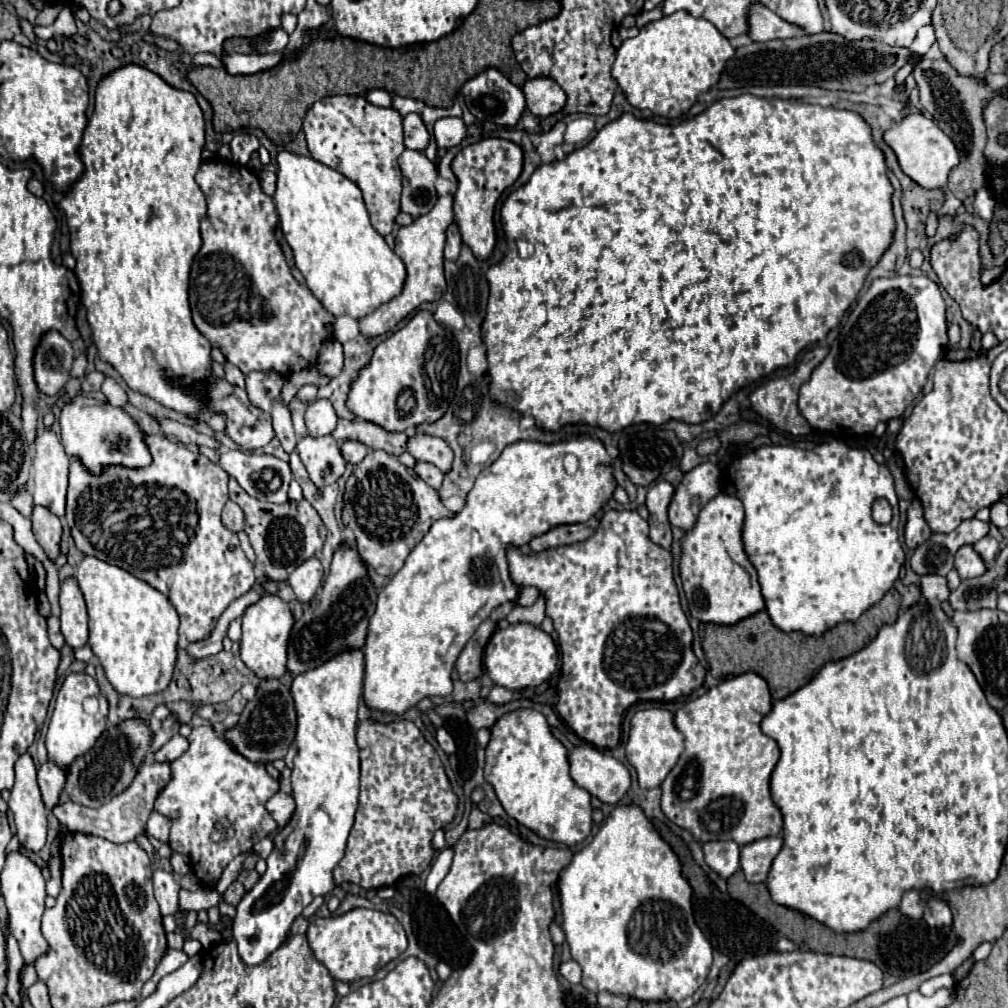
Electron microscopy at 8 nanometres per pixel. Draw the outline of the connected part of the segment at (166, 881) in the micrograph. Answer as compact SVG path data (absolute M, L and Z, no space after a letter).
M156 869L152 875L154 883L154 897L160 903L160 913L170 915L178 909L178 891L180 885L172 873L166 873L162 869Z

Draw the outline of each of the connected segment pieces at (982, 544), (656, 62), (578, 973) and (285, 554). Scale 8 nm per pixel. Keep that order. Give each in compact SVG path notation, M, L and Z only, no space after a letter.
M986 535L986 537L982 537L978 543L974 543L974 549L980 553L980 557L982 557L984 561L992 561L992 559L998 555L1000 545L998 545L998 541L996 541L994 537Z
M676 11L658 21L650 21L636 37L622 43L616 53L612 77L618 81L632 107L678 119L692 109L700 95L720 81L732 55L734 47L710 21L696 19L686 11Z
M566 961L560 965L560 973L564 979L568 979L570 983L580 983L580 977L582 977L582 969L578 967L576 961Z
M230 479L228 487L230 487L230 499L238 503L244 511L246 517L244 531L248 533L250 543L256 551L258 575L266 573L274 581L284 581L288 579L290 571L294 571L294 567L304 563L308 557L320 553L326 539L326 527L320 515L316 513L316 509L308 501L302 499L302 501L286 501L282 505L274 505L246 495L246 491L242 491L242 487L234 479Z

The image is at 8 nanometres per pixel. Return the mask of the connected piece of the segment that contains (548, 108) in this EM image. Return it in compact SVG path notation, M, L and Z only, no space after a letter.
M544 75L526 79L522 93L526 97L526 107L536 117L548 117L552 113L558 113L566 103L566 93L558 87L554 79Z

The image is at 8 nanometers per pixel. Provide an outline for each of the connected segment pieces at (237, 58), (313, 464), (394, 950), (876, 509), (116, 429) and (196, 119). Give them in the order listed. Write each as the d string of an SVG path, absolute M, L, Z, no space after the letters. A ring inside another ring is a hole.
M228 55L226 57L226 71L232 75L252 75L258 71L272 69L284 59L282 55Z
M304 435L298 441L296 449L310 475L310 481L316 487L332 485L344 473L346 461L332 435L324 435L324 437Z
M354 909L344 915L334 915L328 919L310 917L308 927L310 947L314 957L322 961L330 975L340 981L356 981L364 977L372 977L380 967L396 959L402 951L406 951L406 931L394 915L372 911L372 909Z
M876 499L872 505L872 517L876 523L890 523L892 519L892 507L886 499Z
M78 393L66 401L60 411L60 429L62 429L62 445L70 457L82 459L90 471L98 475L102 467L120 463L124 467L144 467L150 465L150 453L142 441L142 429L138 423L118 407L110 403L98 401L84 393Z
M136 63L122 65L114 69L112 73L104 75L96 87L94 95L94 113L84 129L82 145L80 145L80 159L84 163L84 171L80 179L70 187L66 197L59 203L59 207L66 213L66 223L70 227L72 237L72 255L76 257L76 277L82 289L82 305L88 311L88 323L92 329L92 341L98 347L98 355L102 361L108 361L128 383L130 389L140 391L154 401L162 403L168 409L174 409L176 413L182 413L186 417L198 417L198 413L204 411L202 401L202 389L208 375L212 375L210 369L210 341L194 327L190 305L188 305L188 275L190 275L190 263L194 255L198 253L202 239L200 239L200 219L206 215L206 199L200 191L200 187L194 181L194 175L200 167L200 153L204 147L204 115L196 101L196 97L190 91L180 91L172 85L168 85L160 75L152 73L146 67L140 67ZM166 379L176 379L176 385L168 385Z

